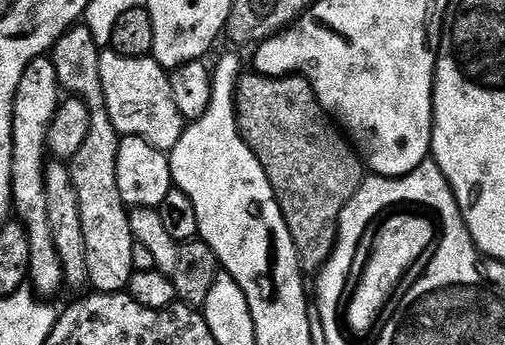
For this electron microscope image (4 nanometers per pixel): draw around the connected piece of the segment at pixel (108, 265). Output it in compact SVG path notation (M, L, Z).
M77 24L63 34L50 51L54 68L58 72L61 87L69 95L83 100L90 112L90 132L78 148L75 158L71 159L70 169L74 188L78 192L78 208L82 212L82 236L86 240L86 264L88 280L93 291L102 294L119 294L127 291L128 283L135 271L133 251L134 239L129 218L129 207L123 202L118 188L118 154L122 135L116 131L110 120L110 112L106 112L106 96L102 92L102 76L100 75L100 55L102 48L94 40L87 24Z

